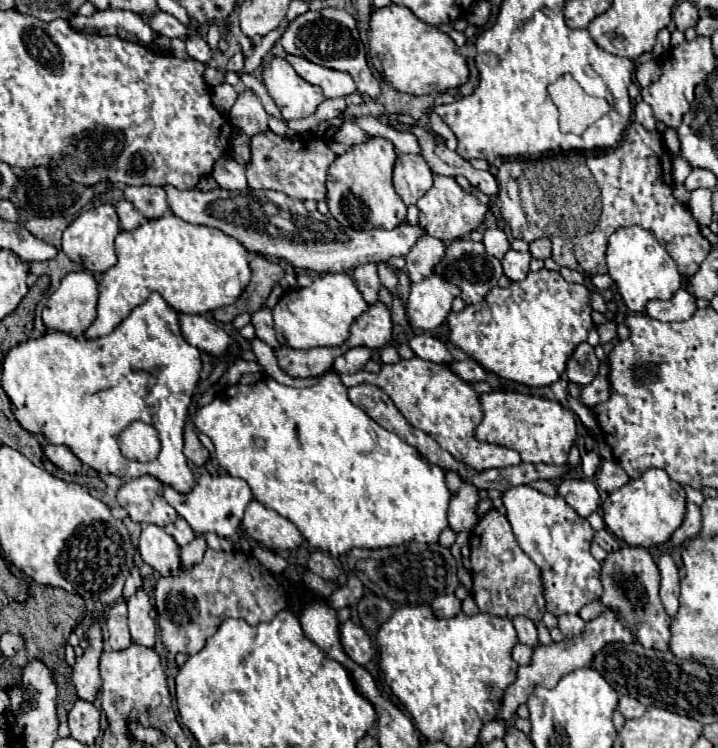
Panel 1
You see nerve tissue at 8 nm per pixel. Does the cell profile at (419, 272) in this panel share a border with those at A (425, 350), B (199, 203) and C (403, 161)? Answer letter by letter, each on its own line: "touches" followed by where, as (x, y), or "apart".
A: apart
B: touches (414, 244)
C: apart

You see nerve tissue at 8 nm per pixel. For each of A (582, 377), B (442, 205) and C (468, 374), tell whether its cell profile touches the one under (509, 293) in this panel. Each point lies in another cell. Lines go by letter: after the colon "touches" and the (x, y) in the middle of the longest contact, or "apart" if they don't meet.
A: touches (573, 353)
B: apart
C: touches (478, 362)

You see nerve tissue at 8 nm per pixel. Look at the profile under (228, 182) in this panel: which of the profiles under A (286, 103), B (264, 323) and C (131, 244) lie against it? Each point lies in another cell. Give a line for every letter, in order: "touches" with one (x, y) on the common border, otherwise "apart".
A: apart
B: apart
C: apart

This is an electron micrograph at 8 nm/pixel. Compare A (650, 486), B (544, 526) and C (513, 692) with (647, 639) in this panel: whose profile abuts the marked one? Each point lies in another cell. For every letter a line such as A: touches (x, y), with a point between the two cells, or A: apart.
A: touches (636, 546)
B: touches (600, 581)
C: touches (621, 623)

